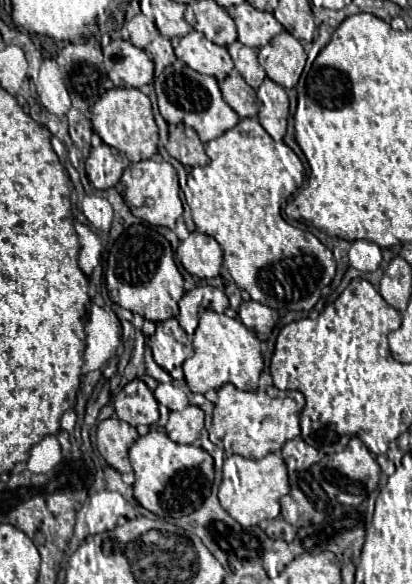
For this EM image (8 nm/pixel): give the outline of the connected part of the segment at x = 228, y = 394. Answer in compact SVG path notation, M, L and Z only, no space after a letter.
M226 383L218 389L218 403L214 405L209 439L215 446L228 449L232 454L250 459L262 459L268 453L280 451L286 441L296 439L300 435L302 409L304 409L304 395L300 391L280 391L274 385L256 391L240 391L232 383Z

